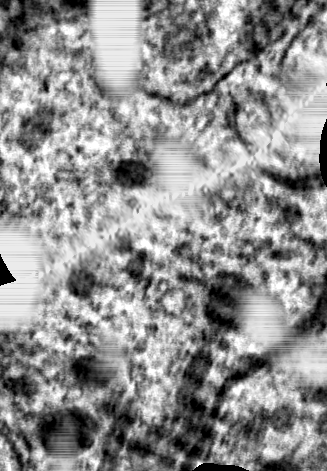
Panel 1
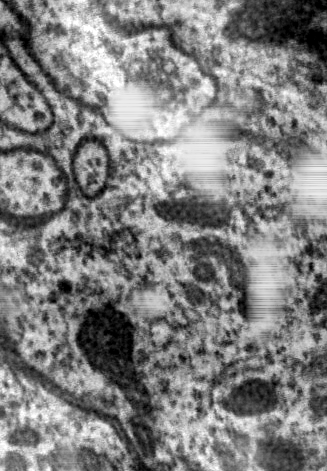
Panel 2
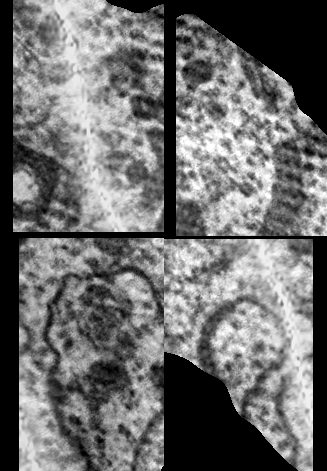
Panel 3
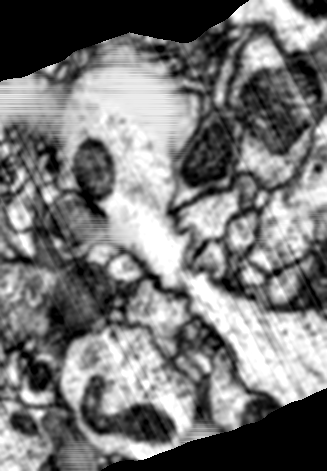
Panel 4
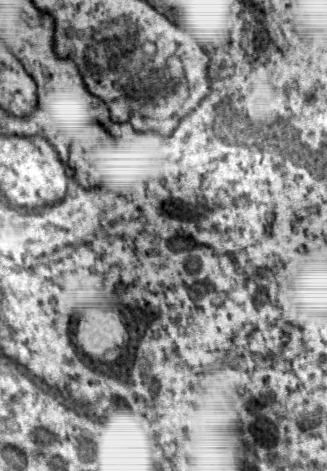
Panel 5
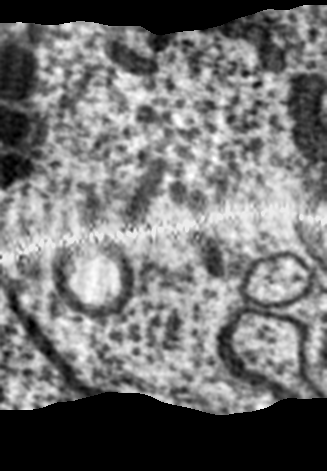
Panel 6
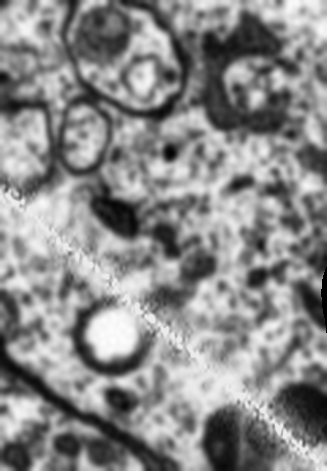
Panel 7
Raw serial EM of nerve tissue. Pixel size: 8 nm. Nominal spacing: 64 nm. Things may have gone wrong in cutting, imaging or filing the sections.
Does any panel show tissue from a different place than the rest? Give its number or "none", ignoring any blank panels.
4

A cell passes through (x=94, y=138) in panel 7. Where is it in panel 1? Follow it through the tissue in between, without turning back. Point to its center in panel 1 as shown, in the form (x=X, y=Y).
(x=251, y=121)

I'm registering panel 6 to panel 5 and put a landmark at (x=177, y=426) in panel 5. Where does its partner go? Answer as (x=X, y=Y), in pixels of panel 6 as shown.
(x=14, y=207)

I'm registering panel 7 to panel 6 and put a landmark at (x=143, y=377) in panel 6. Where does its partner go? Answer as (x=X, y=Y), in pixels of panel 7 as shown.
(x=12, y=295)

